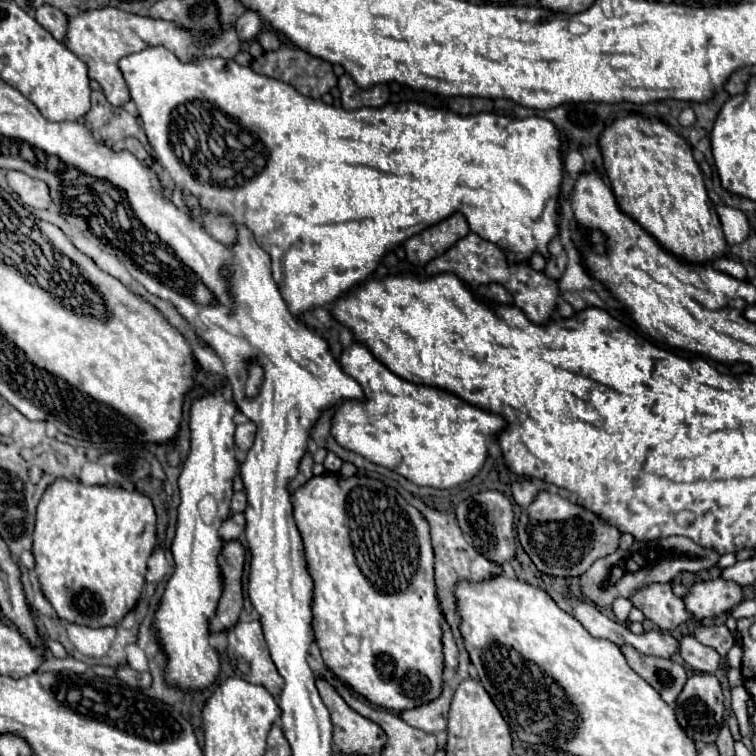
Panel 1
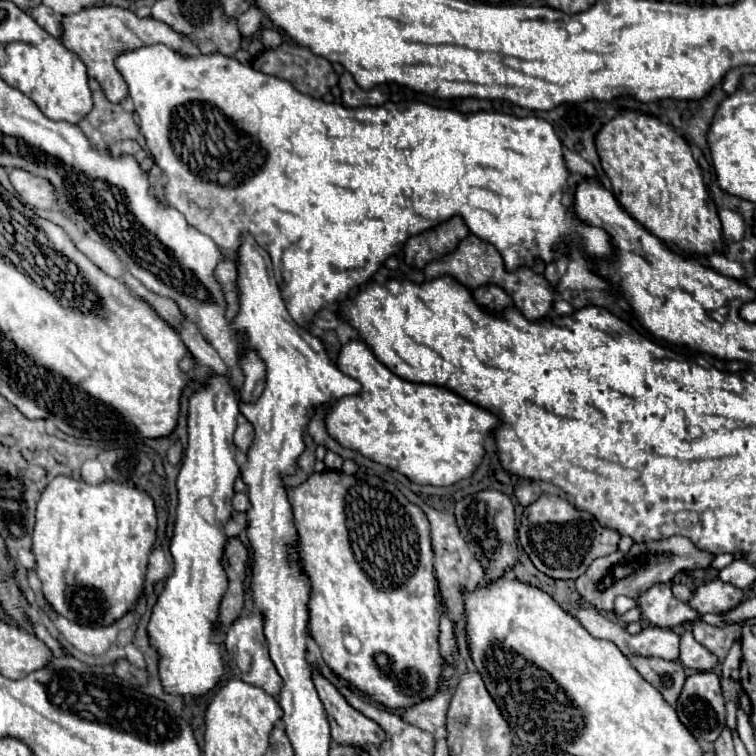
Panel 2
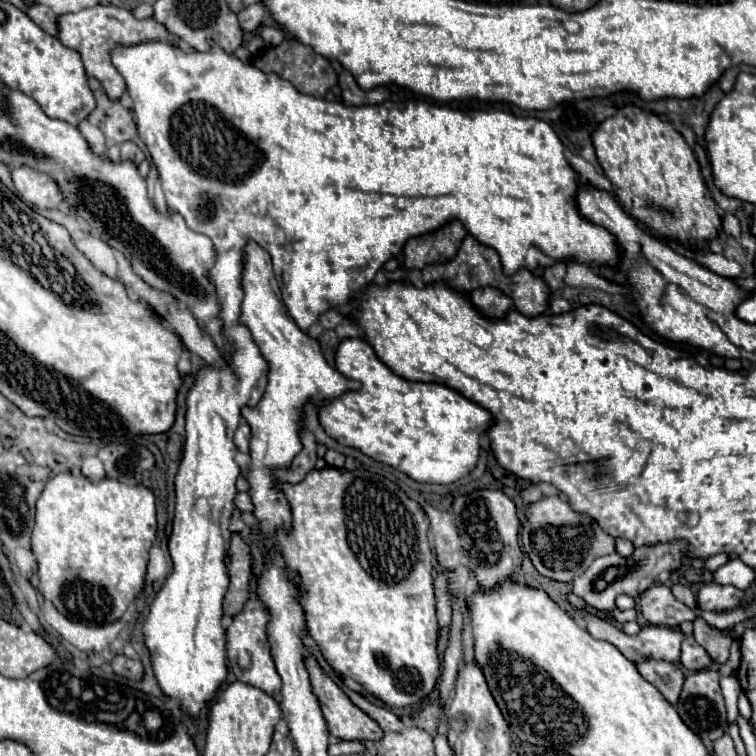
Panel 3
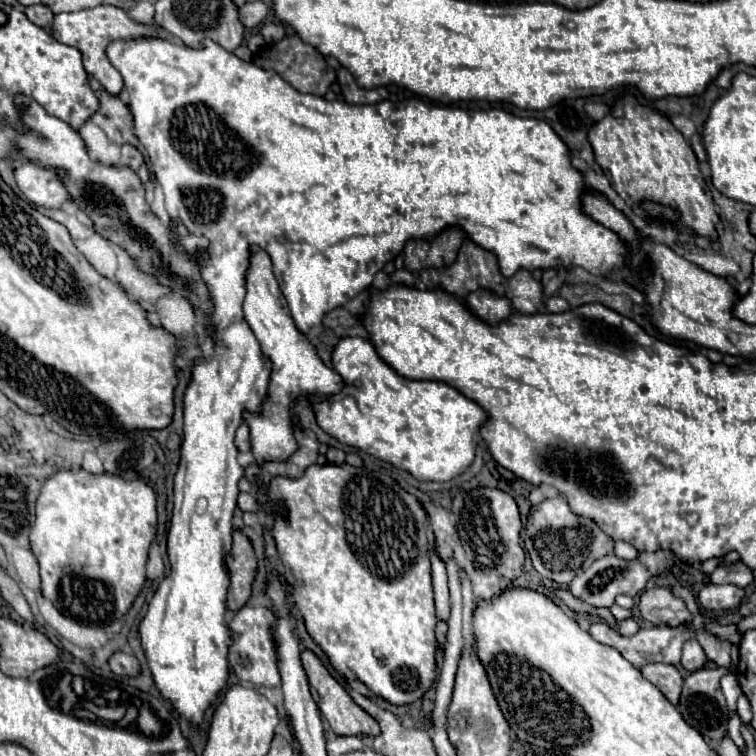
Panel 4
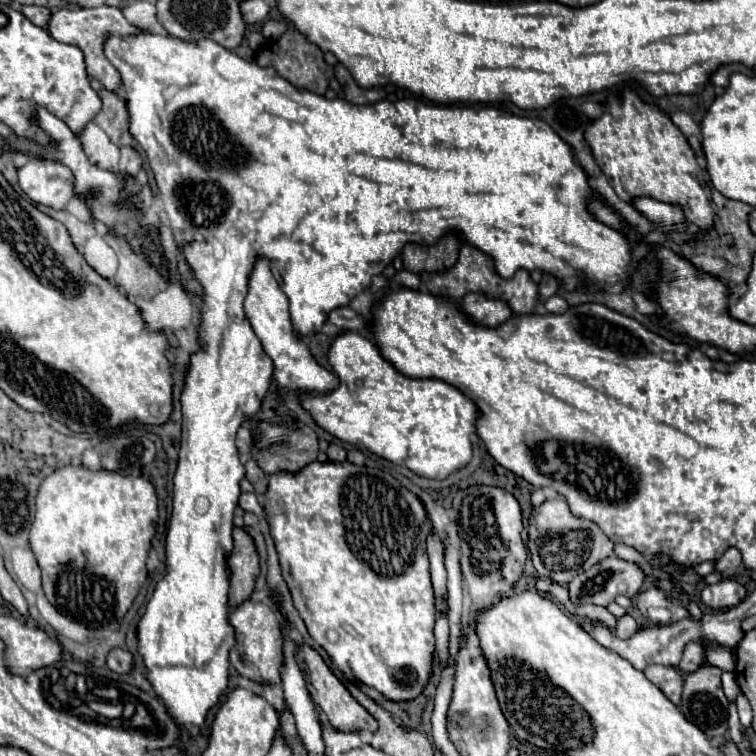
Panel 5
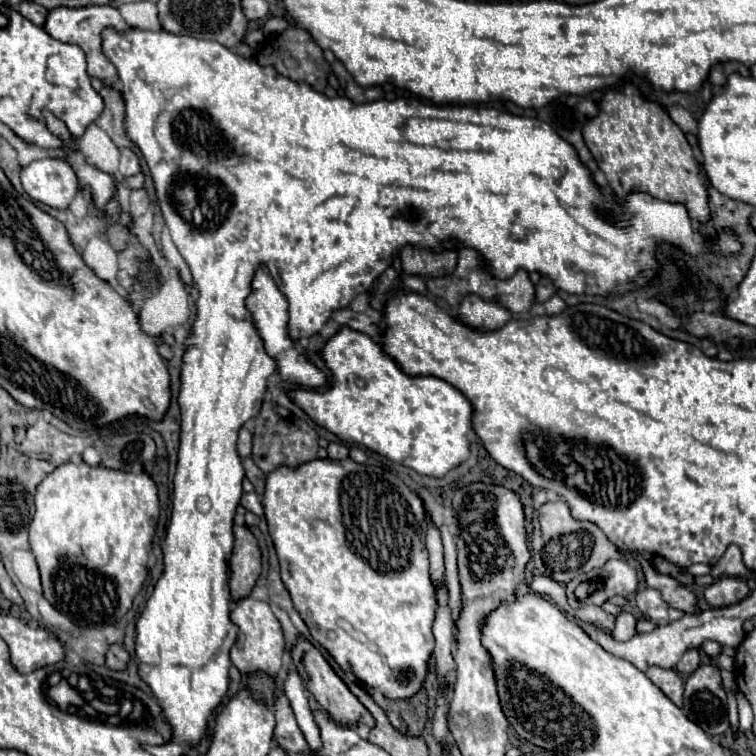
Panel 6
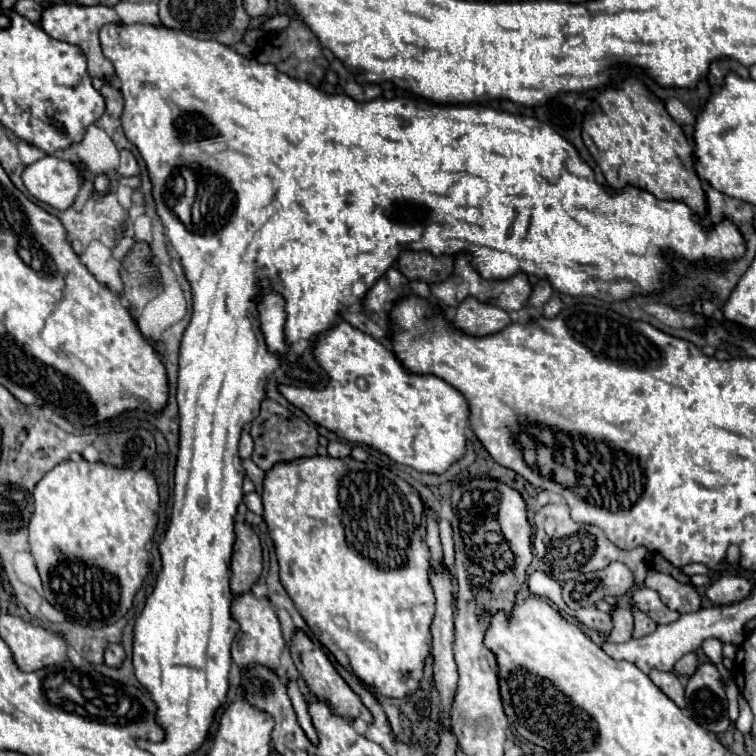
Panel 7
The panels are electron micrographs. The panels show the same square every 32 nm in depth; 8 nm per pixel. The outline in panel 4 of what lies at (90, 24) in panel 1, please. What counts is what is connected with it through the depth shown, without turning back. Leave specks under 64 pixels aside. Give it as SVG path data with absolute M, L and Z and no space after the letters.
M106 4L78 10L78 12L60 12L54 16L54 22L52 22L52 36L62 44L78 48L82 52L86 72L90 76L94 76L110 94L118 94L122 90L120 72L110 64L110 60L106 58L106 52L104 52L106 46L110 44L110 40L116 40L116 38L132 40L138 36L154 36L154 34L156 34L154 26L138 24L138 22L130 20L122 8L106 6Z

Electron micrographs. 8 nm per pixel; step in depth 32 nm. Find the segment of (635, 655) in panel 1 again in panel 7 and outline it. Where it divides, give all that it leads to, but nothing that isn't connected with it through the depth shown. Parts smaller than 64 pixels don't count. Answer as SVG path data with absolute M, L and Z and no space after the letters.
M654 670L654 672L650 672L648 676L650 676L650 680L652 680L670 700L674 700L680 708L686 706L684 688L682 688L682 684L680 684L680 680L678 680L678 676L676 676L674 672L658 672L658 670Z

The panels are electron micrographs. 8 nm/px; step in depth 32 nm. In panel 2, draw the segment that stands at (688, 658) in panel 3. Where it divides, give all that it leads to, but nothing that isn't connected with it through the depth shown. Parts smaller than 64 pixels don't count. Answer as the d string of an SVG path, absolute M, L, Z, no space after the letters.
M688 624L688 628L684 628L686 632L682 634L682 642L680 642L680 660L686 668L692 670L712 670L718 660L714 654L710 654L704 646L700 646L694 636L692 636L692 628Z

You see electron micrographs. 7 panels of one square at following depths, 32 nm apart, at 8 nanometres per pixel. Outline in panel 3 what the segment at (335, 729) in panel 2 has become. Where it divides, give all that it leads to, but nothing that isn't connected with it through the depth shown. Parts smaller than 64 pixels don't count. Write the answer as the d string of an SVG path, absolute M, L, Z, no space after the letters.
M306 656L304 658L306 670L310 674L310 682L312 682L312 690L322 706L324 718L328 722L328 730L332 736L340 738L340 740L378 740L378 736L382 736L382 728L378 726L376 720L372 720L368 714L364 714L358 706L352 704L352 700L342 692L342 688L322 670L322 666L318 664L318 660L314 656Z

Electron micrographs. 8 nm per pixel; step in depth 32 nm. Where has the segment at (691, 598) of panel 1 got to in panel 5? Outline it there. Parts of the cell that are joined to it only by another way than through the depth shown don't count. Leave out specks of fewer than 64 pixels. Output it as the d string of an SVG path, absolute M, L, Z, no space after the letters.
M726 578L716 584L706 586L702 590L702 600L712 610L726 610L726 608L732 608L738 602L742 602L746 598L746 594L748 594L748 590L744 584L740 584L734 578Z

